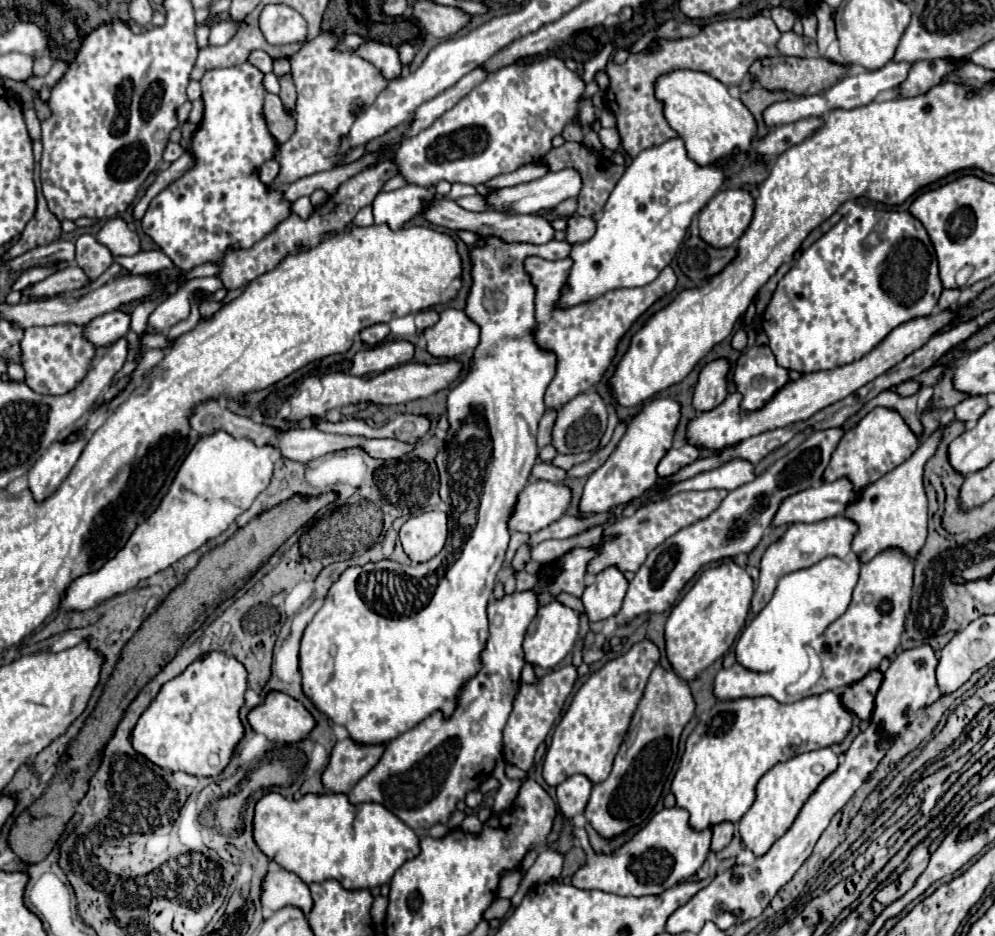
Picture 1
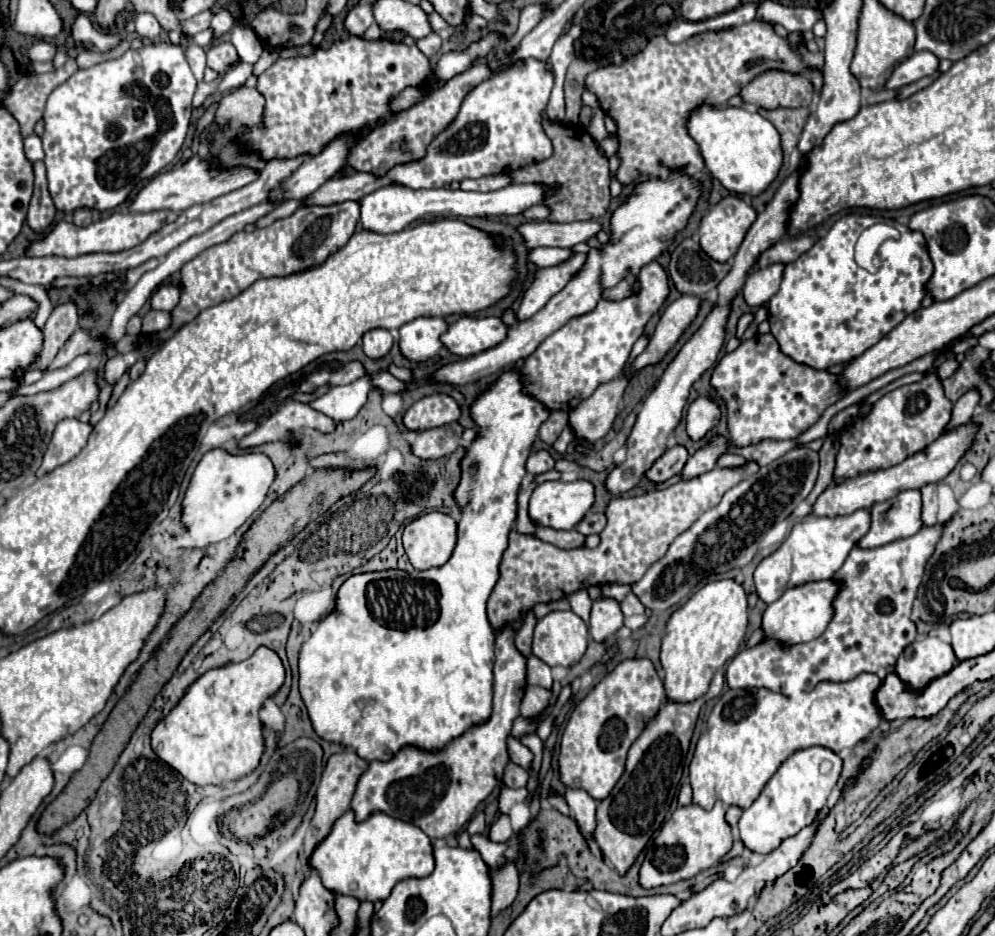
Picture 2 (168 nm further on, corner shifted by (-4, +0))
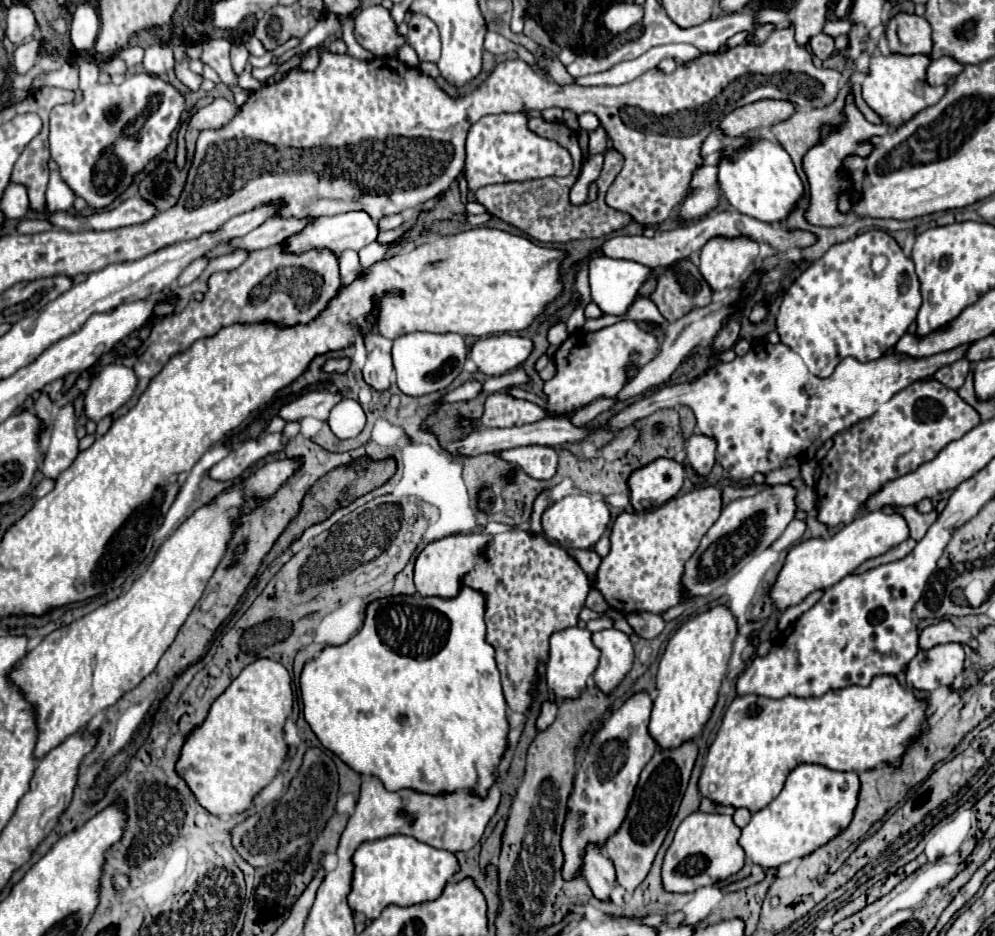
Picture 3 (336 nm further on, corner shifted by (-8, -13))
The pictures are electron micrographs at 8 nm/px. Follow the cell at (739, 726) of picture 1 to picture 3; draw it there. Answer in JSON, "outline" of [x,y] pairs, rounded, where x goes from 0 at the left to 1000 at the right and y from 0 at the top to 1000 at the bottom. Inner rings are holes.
{"outline":[[[880,722],[874,733],[866,735],[866,733],[852,733],[852,735],[846,735],[846,737],[834,737],[830,739],[828,744],[824,746],[798,746],[798,744],[790,744],[790,746],[784,746],[784,748],[776,748],[776,746],[768,746],[768,744],[760,744],[760,741],[754,741],[754,744],[742,744],[730,759],[728,767],[726,767],[726,774],[724,774],[724,780],[718,788],[718,793],[714,795],[712,799],[712,808],[710,808],[710,814],[708,814],[708,821],[706,821],[706,827],[704,827],[704,833],[702,833],[702,844],[706,850],[714,853],[720,861],[738,861],[738,863],[752,863],[756,870],[766,865],[768,861],[772,861],[786,844],[788,840],[788,833],[792,829],[792,825],[796,821],[800,821],[802,816],[808,816],[808,814],[818,814],[818,816],[826,816],[826,818],[832,818],[834,823],[846,823],[846,825],[852,825],[852,823],[858,823],[858,825],[866,825],[866,823],[874,823],[878,818],[882,818],[884,814],[892,814],[896,818],[903,818],[905,816],[905,810],[913,797],[913,793],[923,786],[925,782],[925,774],[929,769],[929,761],[931,761],[931,754],[933,754],[933,748],[931,746],[925,746],[913,737],[907,737],[903,726],[901,724],[892,724],[892,722]],[[714,840],[720,840],[720,844],[714,844]]]}

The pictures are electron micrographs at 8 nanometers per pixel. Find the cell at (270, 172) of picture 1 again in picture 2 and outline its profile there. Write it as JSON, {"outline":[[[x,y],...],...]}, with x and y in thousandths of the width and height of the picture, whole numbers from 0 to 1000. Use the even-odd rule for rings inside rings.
{"outline":[[[199,166],[191,168],[189,174],[167,183],[167,185],[159,185],[157,189],[153,189],[139,206],[137,210],[129,217],[129,225],[159,225],[159,223],[175,223],[175,225],[185,225],[193,219],[201,219],[201,217],[209,217],[225,206],[237,204],[249,196],[253,196],[259,189],[257,183],[253,181],[239,181],[239,183],[217,183],[211,181],[211,176],[207,172],[203,172]]]}

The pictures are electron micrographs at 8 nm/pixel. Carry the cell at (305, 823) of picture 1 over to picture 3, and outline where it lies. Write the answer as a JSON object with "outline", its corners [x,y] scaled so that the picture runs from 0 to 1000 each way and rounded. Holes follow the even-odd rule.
{"outline":[[[388,893],[374,900],[366,900],[354,915],[356,934],[350,966],[356,974],[364,974],[370,983],[378,983],[390,966],[412,968],[428,962],[438,962],[450,938],[460,932],[460,919],[454,910],[438,908],[420,900],[414,893]]]}

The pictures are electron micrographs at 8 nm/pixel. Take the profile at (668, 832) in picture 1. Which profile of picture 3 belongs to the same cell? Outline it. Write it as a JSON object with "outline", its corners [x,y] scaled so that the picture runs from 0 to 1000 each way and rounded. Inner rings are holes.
{"outline":[[[697,868],[683,885],[667,915],[665,925],[665,947],[669,953],[697,953],[704,947],[716,947],[748,925],[748,908],[742,902],[744,885],[736,878],[736,872],[722,868]]]}

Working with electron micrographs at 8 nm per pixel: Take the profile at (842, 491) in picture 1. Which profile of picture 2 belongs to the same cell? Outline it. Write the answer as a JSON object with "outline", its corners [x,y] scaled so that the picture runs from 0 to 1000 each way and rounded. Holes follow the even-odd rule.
{"outline":[[[973,450],[961,458],[955,458],[951,463],[947,463],[937,475],[933,475],[929,482],[919,484],[917,488],[909,490],[903,497],[896,497],[892,501],[882,501],[882,503],[874,503],[874,505],[866,505],[862,510],[850,512],[844,518],[834,518],[820,535],[820,540],[816,542],[816,548],[822,552],[840,552],[840,550],[854,550],[860,544],[870,544],[876,542],[878,537],[896,533],[898,529],[911,525],[911,522],[925,522],[933,516],[943,516],[947,514],[969,488],[969,484],[977,478],[979,469],[983,463],[983,454],[979,450]]]}

